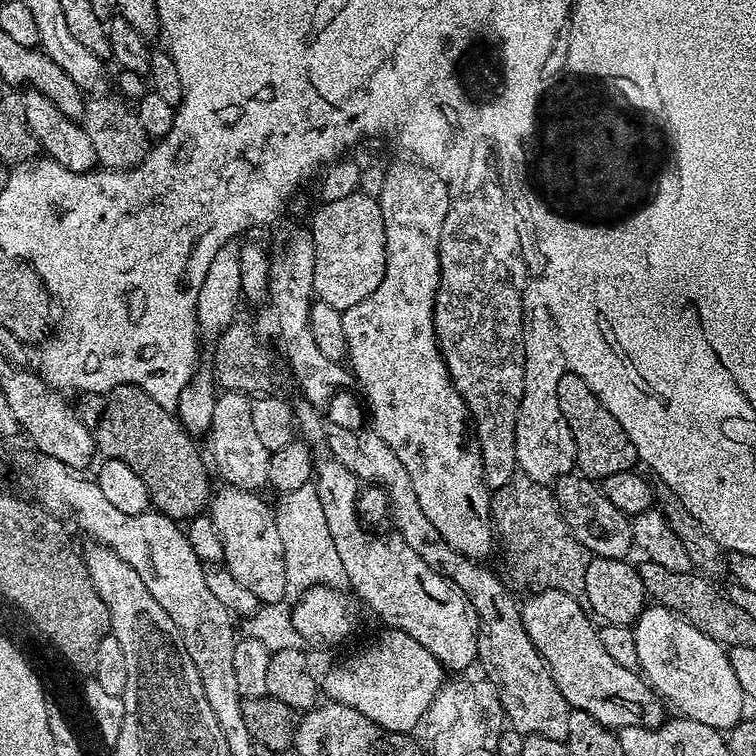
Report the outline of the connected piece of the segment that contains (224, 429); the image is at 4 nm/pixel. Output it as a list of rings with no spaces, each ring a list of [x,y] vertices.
[[[221,391],[214,402],[213,420],[206,433],[206,439],[212,447],[211,463],[214,465],[215,475],[217,472],[224,479],[221,481],[225,485],[259,493],[260,487],[268,484],[273,453],[266,450],[256,432],[250,414],[252,402],[253,397],[246,395],[245,392]]]

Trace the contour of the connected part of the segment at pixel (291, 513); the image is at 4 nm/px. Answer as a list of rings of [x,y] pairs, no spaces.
[[[315,483],[283,493],[279,499],[280,505],[277,503],[274,511],[286,558],[286,582],[289,593],[303,594],[310,588],[321,586],[343,589],[346,581],[342,561],[338,559],[334,538],[330,538],[330,529],[326,527],[326,513],[322,510]]]

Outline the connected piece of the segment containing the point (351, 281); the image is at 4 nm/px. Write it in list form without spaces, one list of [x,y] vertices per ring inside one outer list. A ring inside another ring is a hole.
[[[358,191],[329,204],[321,203],[312,216],[310,231],[314,238],[315,299],[345,312],[358,302],[366,302],[386,274],[386,230],[379,199]]]

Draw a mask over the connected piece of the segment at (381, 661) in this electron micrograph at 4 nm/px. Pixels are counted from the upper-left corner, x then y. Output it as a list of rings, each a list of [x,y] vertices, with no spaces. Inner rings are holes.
[[[389,627],[383,631],[373,644],[346,657],[322,676],[322,692],[329,701],[349,704],[386,730],[411,733],[412,727],[423,721],[436,692],[445,683],[446,672],[434,654],[414,642],[410,634]]]

